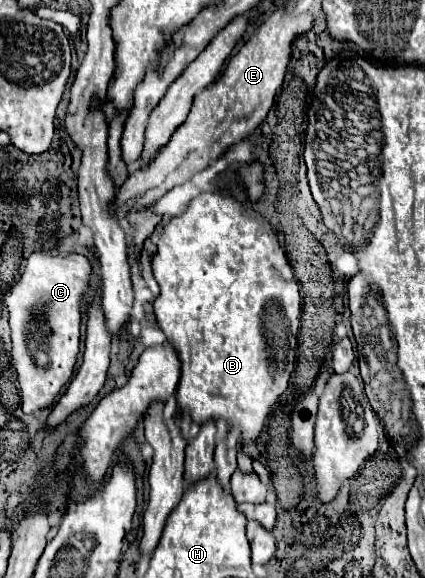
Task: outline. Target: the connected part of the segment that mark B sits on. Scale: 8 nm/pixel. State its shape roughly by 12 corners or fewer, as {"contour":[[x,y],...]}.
{"contour":[[199,193],[151,267],[179,413],[255,443],[293,373],[275,231]]}

